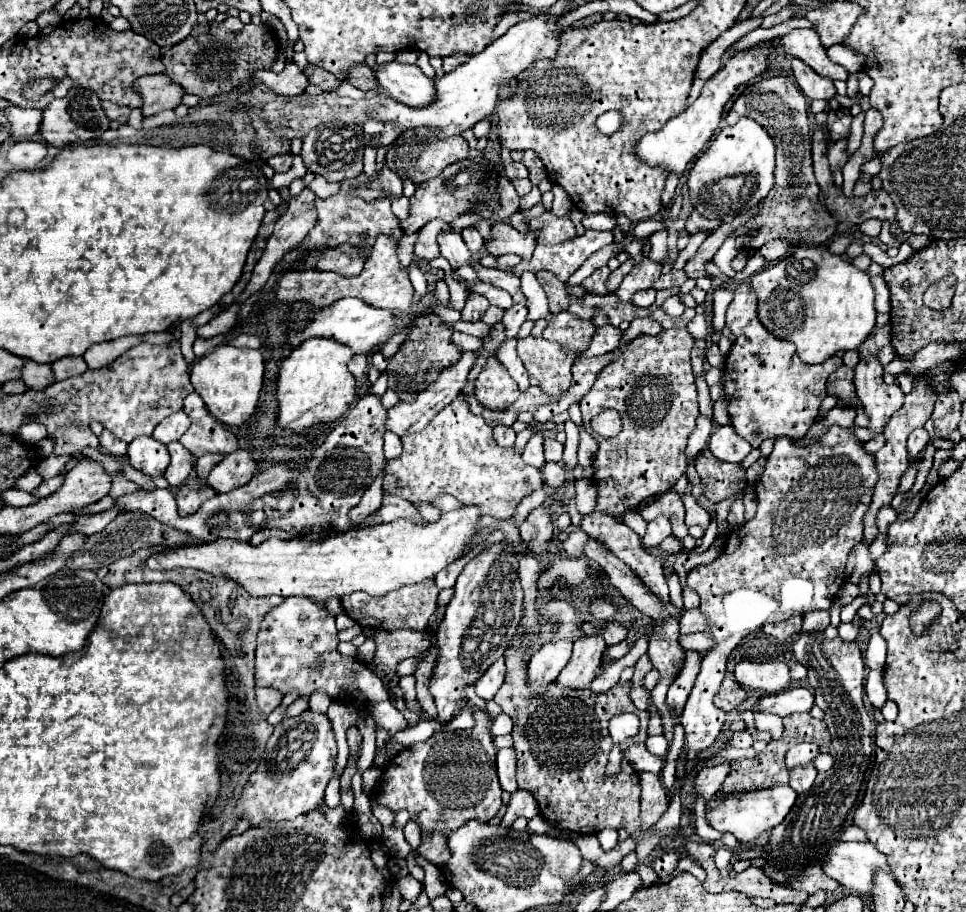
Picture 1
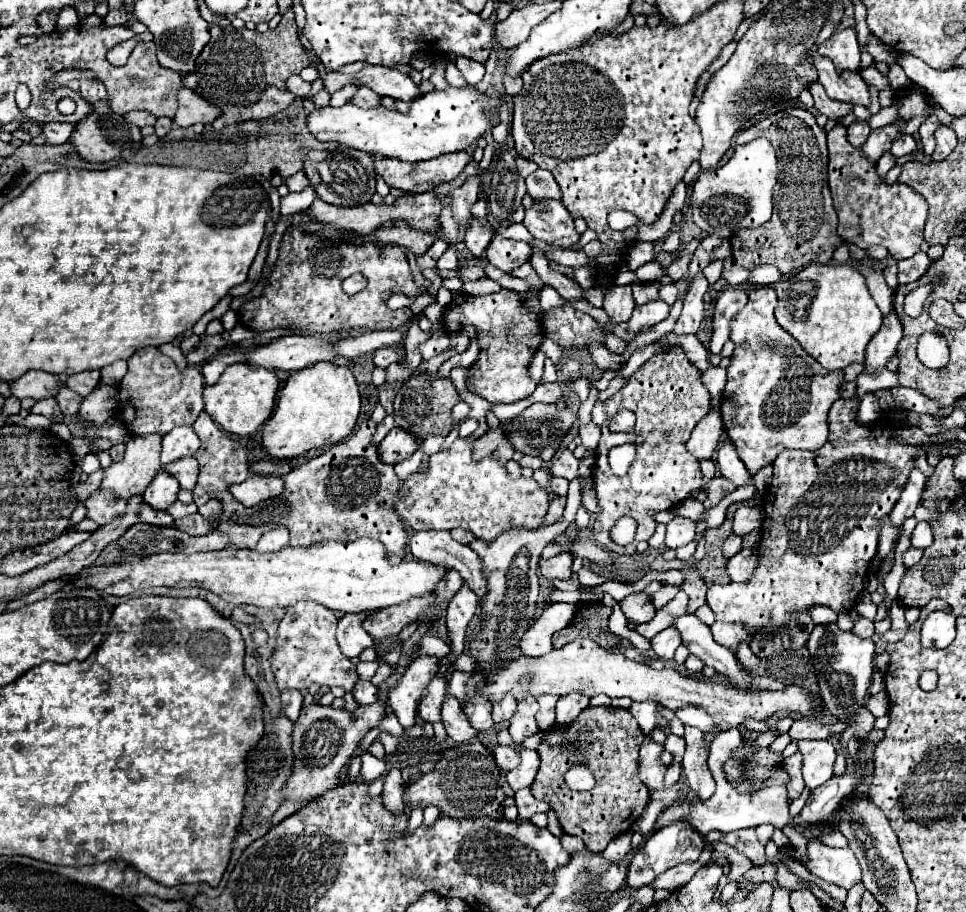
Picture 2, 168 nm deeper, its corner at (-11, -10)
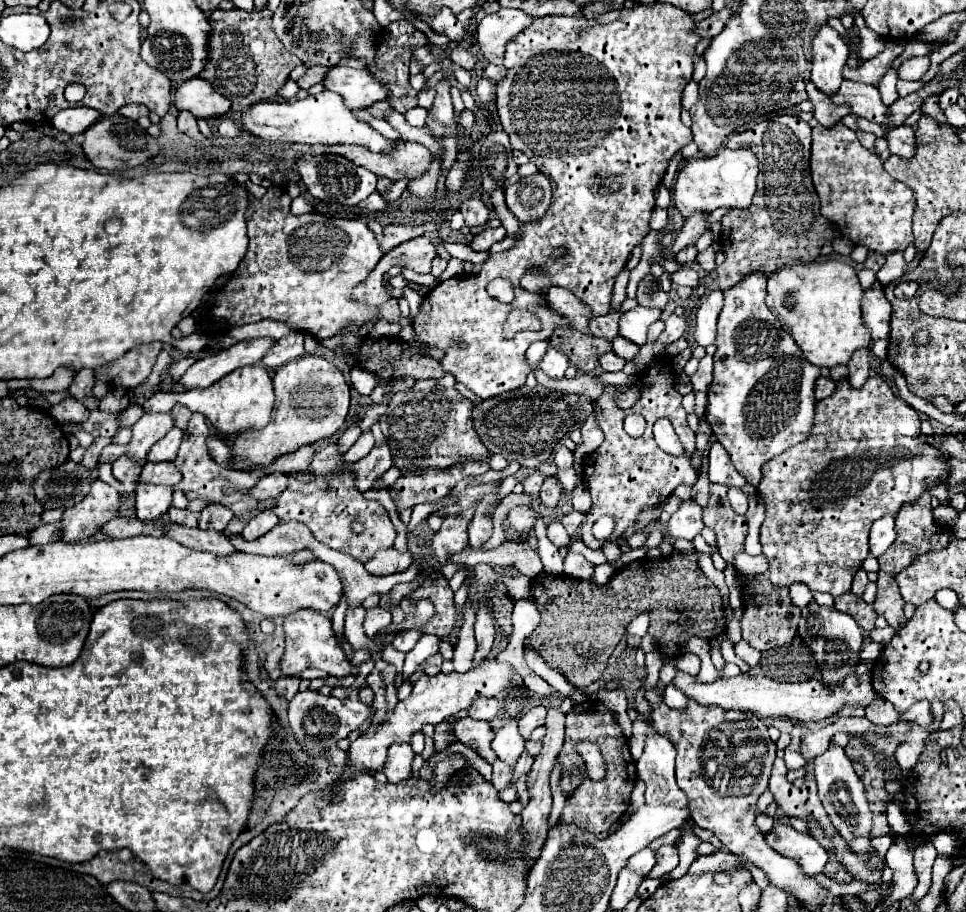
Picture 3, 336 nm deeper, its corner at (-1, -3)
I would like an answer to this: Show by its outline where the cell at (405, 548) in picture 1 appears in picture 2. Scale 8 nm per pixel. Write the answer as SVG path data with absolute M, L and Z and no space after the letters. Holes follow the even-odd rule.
M356 539L354 543L316 543L310 547L286 547L276 553L258 553L256 549L226 549L226 551L206 551L206 553L158 553L150 555L146 559L132 559L126 563L120 563L118 567L88 567L82 571L74 585L78 587L96 587L110 595L130 595L146 587L166 585L166 587L202 587L208 589L222 599L236 603L236 605L254 605L262 609L274 609L274 607L292 607L298 601L316 601L332 611L342 613L360 613L360 611L376 611L390 605L404 603L412 597L420 597L424 593L432 593L438 585L438 581L446 575L448 567L426 563L414 557L402 557L398 563L390 563L390 557L386 555L386 549L382 543L372 539Z

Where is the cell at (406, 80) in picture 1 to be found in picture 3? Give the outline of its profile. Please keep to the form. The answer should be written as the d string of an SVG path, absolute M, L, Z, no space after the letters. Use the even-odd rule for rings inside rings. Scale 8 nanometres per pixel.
M334 66L322 80L324 88L344 98L344 104L352 110L368 108L388 96L386 88L366 70L354 70L350 66Z

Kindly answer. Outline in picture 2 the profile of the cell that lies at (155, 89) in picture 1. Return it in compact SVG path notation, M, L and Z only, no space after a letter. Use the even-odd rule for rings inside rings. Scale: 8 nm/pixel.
M180 87L178 89L178 111L174 115L174 123L178 127L190 127L194 123L208 123L220 115L218 107L210 105L206 99L196 95L194 91Z

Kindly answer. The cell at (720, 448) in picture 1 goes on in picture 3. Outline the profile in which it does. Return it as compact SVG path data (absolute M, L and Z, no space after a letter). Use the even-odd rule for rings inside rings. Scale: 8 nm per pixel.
M718 442L712 444L712 448L708 452L708 464L710 464L708 478L712 484L724 484L728 488L732 488L732 486L742 488L746 484L746 480L732 466L732 460L730 460L728 452L722 448L722 444L718 444Z

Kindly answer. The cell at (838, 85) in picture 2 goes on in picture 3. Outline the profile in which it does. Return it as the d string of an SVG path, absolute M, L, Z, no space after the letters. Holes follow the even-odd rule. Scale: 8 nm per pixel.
M844 80L844 86L830 98L834 104L850 104L852 114L856 116L878 124L888 124L888 106L882 102L878 88L872 84Z

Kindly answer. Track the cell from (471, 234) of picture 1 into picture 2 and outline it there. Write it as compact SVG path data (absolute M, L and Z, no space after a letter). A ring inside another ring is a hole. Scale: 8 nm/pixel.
M472 219L472 225L470 225L470 229L466 233L466 239L464 239L464 243L472 251L472 255L480 257L486 251L490 239L492 239L492 231L488 229L488 225Z

